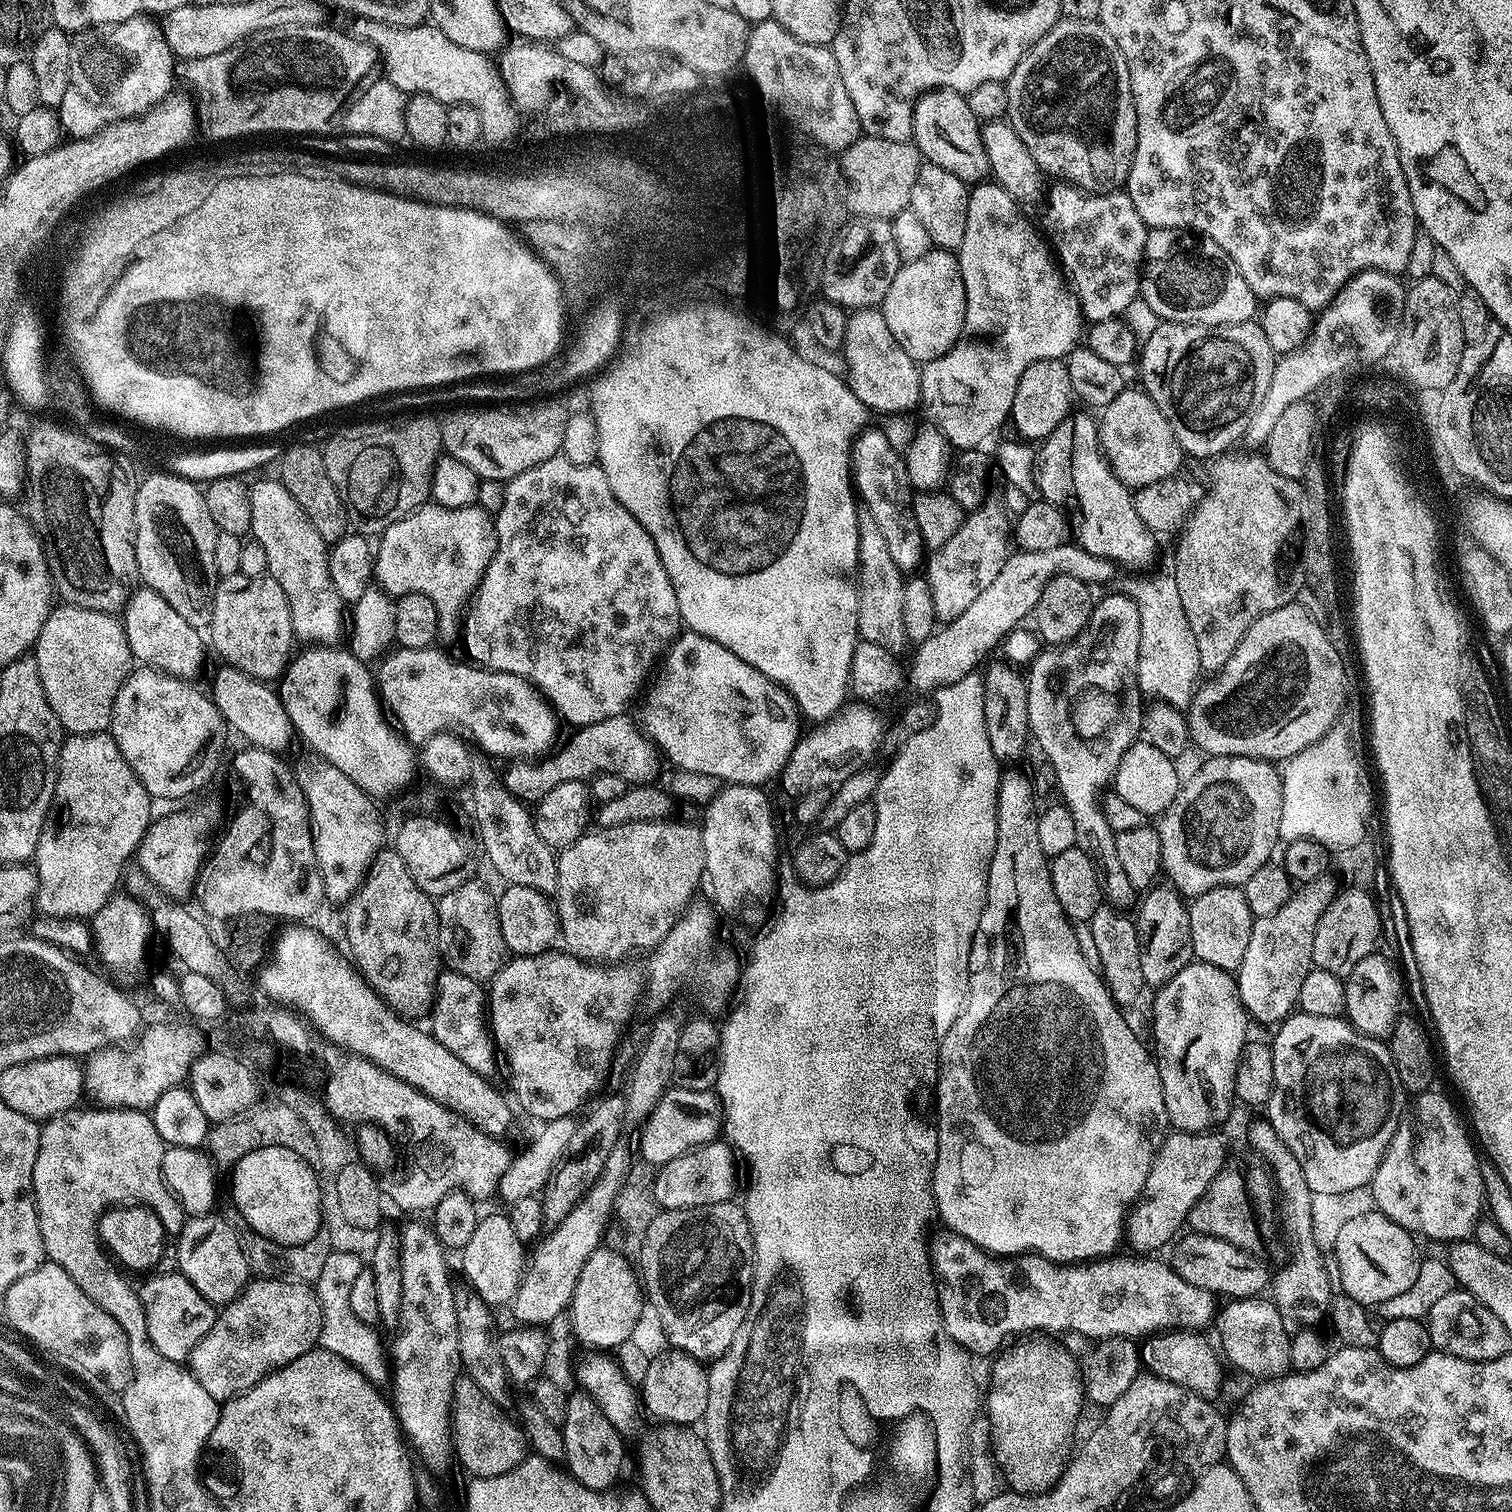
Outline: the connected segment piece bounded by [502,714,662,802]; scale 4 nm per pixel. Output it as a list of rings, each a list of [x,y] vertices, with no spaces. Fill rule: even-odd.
[[[625,714],[577,727],[573,731],[576,733],[555,750],[536,759],[520,758],[509,763],[512,765],[502,772],[502,785],[517,800],[535,802],[541,800],[546,794],[550,794],[554,786],[562,786],[562,782],[575,780],[588,782],[602,772],[618,774],[629,786],[652,784],[655,776],[660,772],[662,760],[657,749],[638,729],[637,721],[635,724],[630,717],[631,715]]]

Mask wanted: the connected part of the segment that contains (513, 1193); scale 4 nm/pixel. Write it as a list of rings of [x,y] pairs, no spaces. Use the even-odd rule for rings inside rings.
[[[563,1116],[554,1120],[534,1119],[527,1117],[524,1128],[528,1134],[528,1147],[524,1152],[509,1161],[507,1170],[499,1180],[497,1197],[503,1199],[508,1206],[514,1205],[524,1198],[539,1195],[551,1180],[552,1173],[561,1161],[567,1159],[572,1145],[575,1144],[579,1121],[571,1116]]]

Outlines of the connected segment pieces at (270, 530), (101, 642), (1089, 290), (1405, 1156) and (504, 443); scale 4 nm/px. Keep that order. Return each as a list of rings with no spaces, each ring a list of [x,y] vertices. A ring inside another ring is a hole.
[[[279,479],[260,480],[249,487],[250,494],[250,518],[252,519],[251,539],[257,540],[266,550],[267,575],[282,586],[286,594],[286,602],[290,606],[290,618],[292,619],[292,631],[304,642],[319,642],[328,646],[340,636],[340,627],[345,627],[346,612],[342,607],[342,601],[334,590],[334,584],[330,582],[328,570],[329,545],[314,530],[310,518],[294,502],[290,490],[280,483]]]
[[[61,603],[53,607],[52,613],[46,618],[34,645],[34,655],[38,662],[38,678],[42,678],[42,690],[46,690],[46,702],[50,702],[50,710],[58,714],[58,722],[64,727],[65,733],[89,736],[95,732],[108,732],[118,690],[122,690],[126,678],[134,670],[134,657],[123,623],[107,612]]]
[[[1056,182],[1056,185],[1048,192],[1048,205],[1044,208],[1044,228],[1042,224],[1042,232],[1046,237],[1047,243],[1050,245],[1051,251],[1054,253],[1055,259],[1058,261],[1058,267],[1068,285],[1072,290],[1073,296],[1076,297],[1078,303],[1080,303],[1080,315],[1085,321],[1095,322],[1098,320],[1114,320],[1123,317],[1125,310],[1130,306],[1130,302],[1134,302],[1140,296],[1140,278],[1142,275],[1142,269],[1144,267],[1144,247],[1146,246],[1146,238],[1149,234],[1149,227],[1147,224],[1142,222],[1142,218],[1138,218],[1138,210],[1134,210],[1134,202],[1130,202],[1127,191],[1124,190],[1113,190],[1111,192],[1085,192],[1082,188],[1077,188],[1075,184],[1071,182]]]
[[[1436,1091],[1419,1093],[1413,1099],[1416,1101],[1413,1104],[1411,1101],[1407,1105],[1404,1115],[1400,1118],[1398,1130],[1374,1174],[1370,1193],[1372,1192],[1372,1200],[1376,1203],[1373,1205],[1381,1214],[1398,1222],[1398,1226],[1402,1226],[1413,1236],[1417,1238],[1425,1236],[1428,1240],[1455,1242],[1469,1239],[1475,1233],[1476,1226],[1480,1223],[1482,1213],[1486,1208],[1484,1179],[1480,1169],[1482,1160],[1481,1157],[1476,1157],[1477,1145],[1466,1124],[1466,1129],[1464,1129],[1455,1106],[1442,1093]]]
[[[552,398],[547,402],[521,403],[519,406],[468,406],[463,410],[449,411],[440,424],[440,442],[443,451],[449,456],[458,458],[462,466],[470,466],[470,470],[474,470],[474,474],[481,480],[501,482],[513,480],[518,474],[546,462],[551,456],[560,452],[562,434],[566,430],[570,412],[558,401],[560,400]]]

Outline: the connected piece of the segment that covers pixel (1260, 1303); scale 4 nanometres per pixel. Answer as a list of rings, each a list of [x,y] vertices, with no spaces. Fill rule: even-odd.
[[[1246,1296],[1232,1298],[1219,1309],[1214,1317],[1214,1329],[1220,1335],[1218,1348],[1223,1359],[1228,1360],[1240,1372],[1256,1374],[1258,1378],[1283,1378],[1289,1375],[1290,1335],[1286,1317],[1276,1309],[1271,1299]],[[1285,1324],[1285,1325],[1284,1325]],[[1224,1351],[1224,1352],[1223,1352]],[[1228,1359],[1228,1360],[1227,1360]]]

